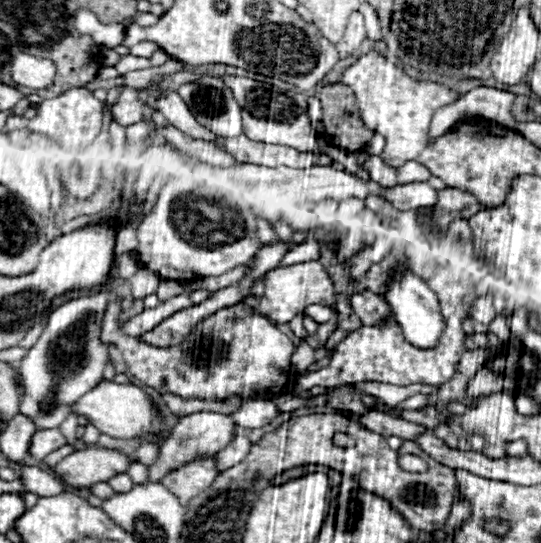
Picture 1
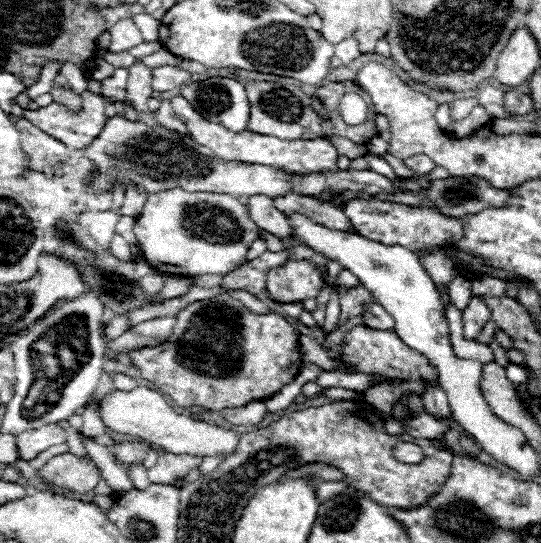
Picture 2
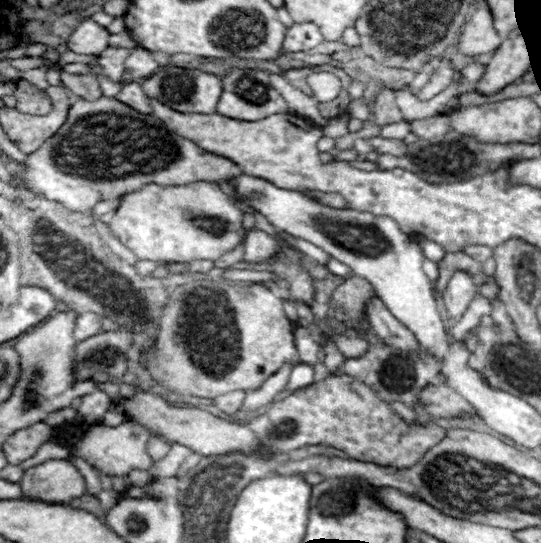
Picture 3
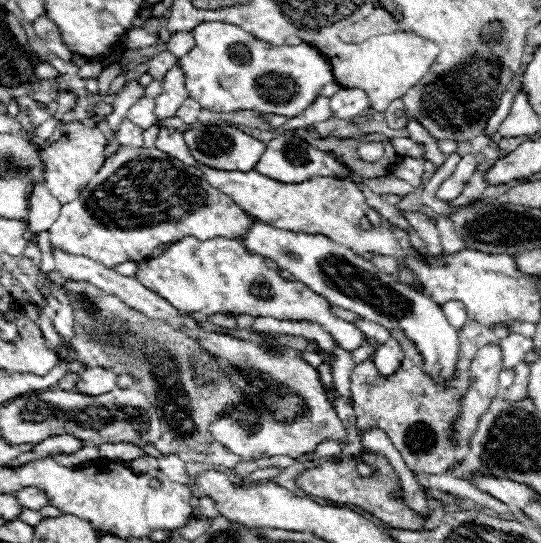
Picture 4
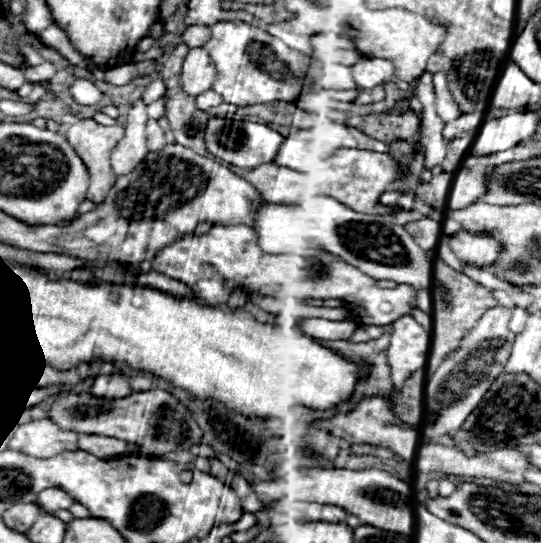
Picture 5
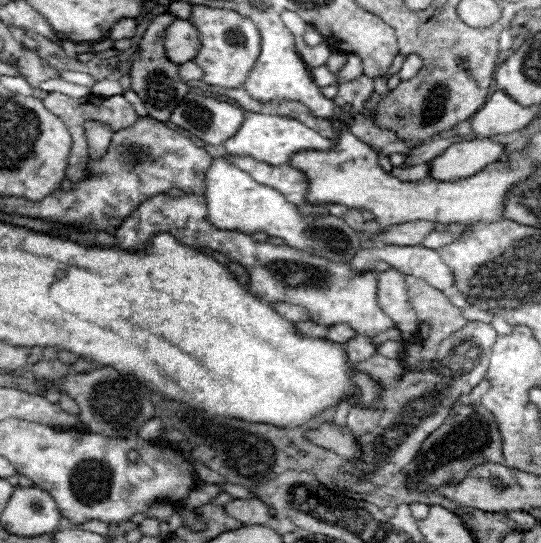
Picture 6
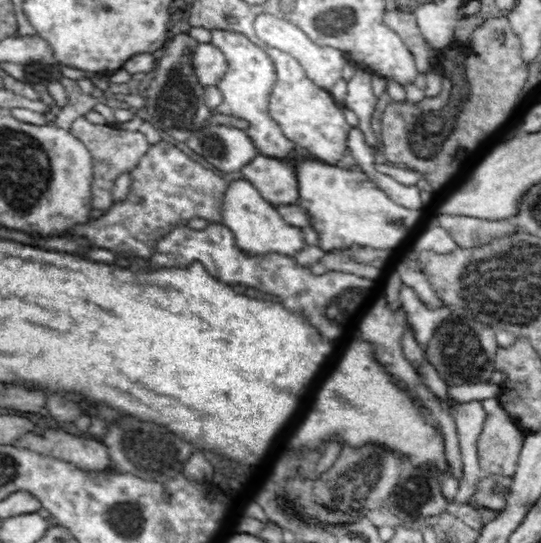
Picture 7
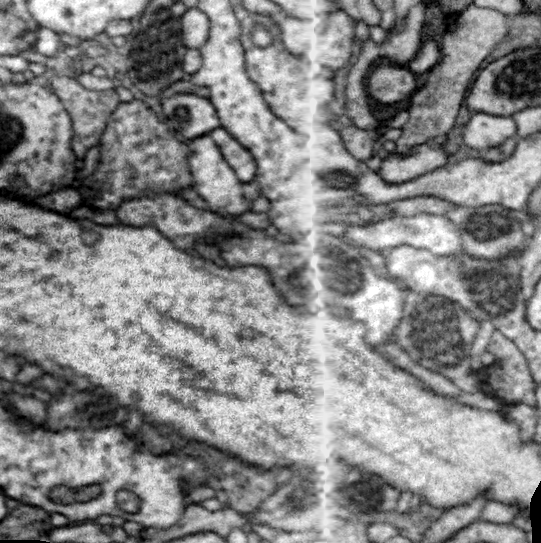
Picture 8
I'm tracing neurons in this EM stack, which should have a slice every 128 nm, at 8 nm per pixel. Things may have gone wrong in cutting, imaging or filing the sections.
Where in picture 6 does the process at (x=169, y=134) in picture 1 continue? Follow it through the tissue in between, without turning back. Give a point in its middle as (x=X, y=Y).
(x=157, y=81)

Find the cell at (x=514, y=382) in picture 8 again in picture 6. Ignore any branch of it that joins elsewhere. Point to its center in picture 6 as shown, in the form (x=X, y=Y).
(x=517, y=364)

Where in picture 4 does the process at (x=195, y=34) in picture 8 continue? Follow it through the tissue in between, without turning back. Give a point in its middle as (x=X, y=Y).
(x=167, y=104)

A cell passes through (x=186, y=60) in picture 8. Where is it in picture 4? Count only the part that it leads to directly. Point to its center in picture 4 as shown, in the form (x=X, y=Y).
(x=188, y=112)

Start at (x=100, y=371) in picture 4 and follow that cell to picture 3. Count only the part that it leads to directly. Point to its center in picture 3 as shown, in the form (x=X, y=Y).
(x=88, y=324)

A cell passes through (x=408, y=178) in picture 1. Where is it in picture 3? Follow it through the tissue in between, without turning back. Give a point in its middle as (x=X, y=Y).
(x=394, y=131)

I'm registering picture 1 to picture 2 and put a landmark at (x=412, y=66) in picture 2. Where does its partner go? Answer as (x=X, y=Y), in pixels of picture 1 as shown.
(x=408, y=73)

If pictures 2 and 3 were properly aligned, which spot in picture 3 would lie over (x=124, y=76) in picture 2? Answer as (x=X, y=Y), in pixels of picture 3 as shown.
(x=90, y=68)

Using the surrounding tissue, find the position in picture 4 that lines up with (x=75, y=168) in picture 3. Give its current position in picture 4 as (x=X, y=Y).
(x=113, y=216)

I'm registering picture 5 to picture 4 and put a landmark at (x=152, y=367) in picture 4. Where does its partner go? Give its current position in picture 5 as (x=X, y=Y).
(x=181, y=359)

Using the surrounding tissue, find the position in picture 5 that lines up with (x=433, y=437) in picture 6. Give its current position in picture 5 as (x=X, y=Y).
(x=460, y=426)

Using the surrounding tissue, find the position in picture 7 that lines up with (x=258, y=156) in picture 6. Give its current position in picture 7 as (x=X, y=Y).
(x=278, y=183)

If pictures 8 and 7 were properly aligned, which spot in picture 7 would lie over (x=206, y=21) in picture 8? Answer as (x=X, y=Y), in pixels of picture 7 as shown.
(x=227, y=53)

